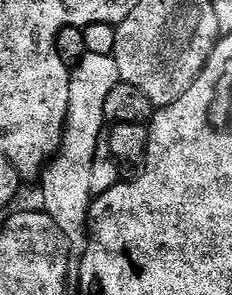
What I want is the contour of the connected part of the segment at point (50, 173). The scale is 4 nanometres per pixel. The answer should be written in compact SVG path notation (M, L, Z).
M90 52L85 53L74 66L71 75L70 107L64 124L64 138L60 140L60 147L55 157L49 160L38 184L40 193L44 196L43 212L48 213L54 223L58 223L62 235L66 235L69 254L79 259L84 256L88 246L88 212L94 200L90 177L99 141L106 133L106 98L121 79L118 75L118 63L112 55L94 55Z

